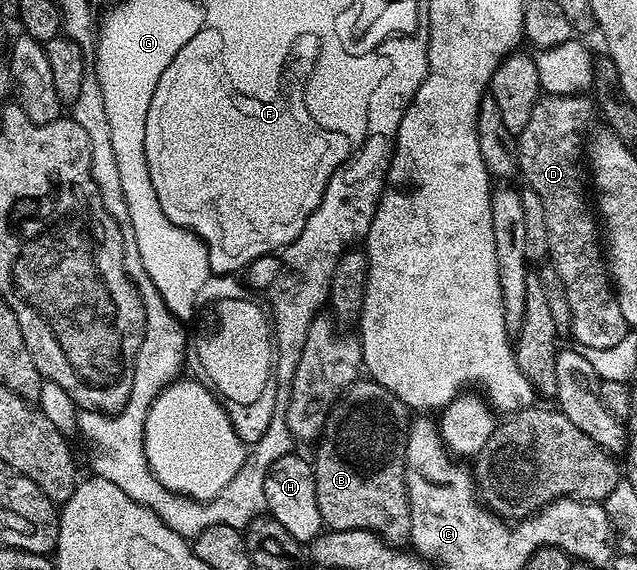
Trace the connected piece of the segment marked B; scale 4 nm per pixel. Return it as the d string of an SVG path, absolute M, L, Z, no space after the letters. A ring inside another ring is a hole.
M371 377L357 378L355 383L344 390L344 394L336 400L331 413L328 414L324 433L315 444L316 459L311 460L318 513L325 528L333 531L366 529L381 535L393 545L404 545L411 540L412 514L404 476L409 426L409 408L404 406L397 395L378 385Z

